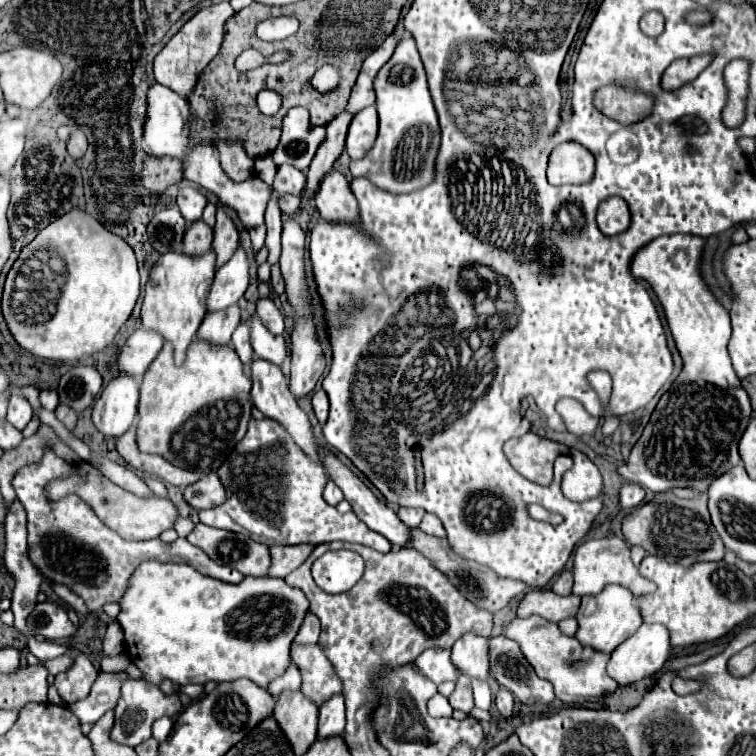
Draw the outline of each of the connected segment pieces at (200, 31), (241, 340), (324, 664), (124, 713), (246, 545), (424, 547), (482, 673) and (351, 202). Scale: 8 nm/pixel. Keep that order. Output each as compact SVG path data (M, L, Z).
M219 2L215 6L203 8L199 10L169 42L167 46L155 56L155 80L171 90L175 90L177 94L181 94L183 98L187 98L195 84L197 84L197 76L203 72L203 68L213 60L213 46L221 46L223 42L223 26L227 22L227 18L231 18L235 14L235 10L231 8L229 2Z
M247 322L239 324L237 330L233 332L233 348L235 352L239 354L241 362L249 368L249 364L255 360L255 352L251 348L251 334L249 334L251 328L247 328Z
M293 644L291 656L301 668L301 676L303 676L301 690L313 702L321 706L327 698L341 692L341 680L337 678L331 662L325 658L323 650L317 644L315 646L295 646Z
M127 680L121 688L121 698L115 708L115 726L111 730L111 740L135 748L137 744L151 738L151 726L161 716L175 716L181 710L179 696L167 696L159 686L145 684L143 680Z
M197 524L187 540L199 546L211 560L235 568L245 576L267 576L271 564L269 548L249 536Z
M415 528L415 530L413 530L413 542L411 542L411 546L413 546L415 550L419 550L421 554L425 554L425 556L433 562L435 568L439 568L443 574L447 574L447 576L451 578L451 582L459 588L459 592L461 592L467 600L471 600L473 604L479 604L481 608L487 608L489 612L497 612L497 610L505 608L507 602L509 602L513 596L517 596L517 594L521 594L521 592L527 590L527 586L525 586L523 582L519 582L519 580L499 578L495 572L491 572L491 568L487 568L487 566L483 566L483 564L475 564L473 560L461 558L459 554L453 552L453 548L449 546L447 538L427 536L425 532L421 532L421 530Z
M467 634L459 638L451 648L451 662L471 680L489 680L489 660L487 660L487 638Z
M335 168L323 176L313 198L317 198L315 204L323 220L353 222L359 216L357 200L349 188L349 180Z

